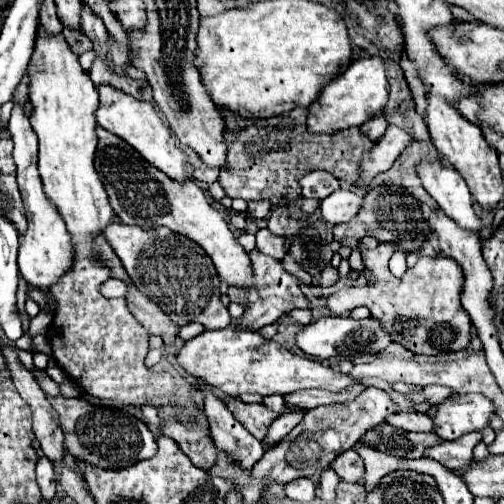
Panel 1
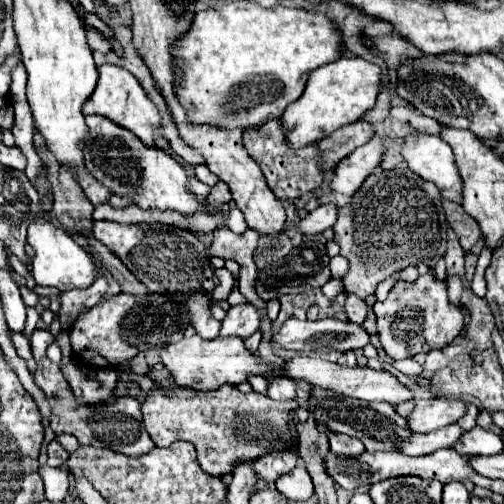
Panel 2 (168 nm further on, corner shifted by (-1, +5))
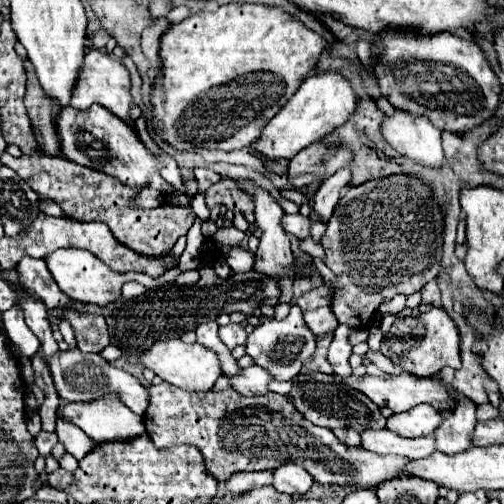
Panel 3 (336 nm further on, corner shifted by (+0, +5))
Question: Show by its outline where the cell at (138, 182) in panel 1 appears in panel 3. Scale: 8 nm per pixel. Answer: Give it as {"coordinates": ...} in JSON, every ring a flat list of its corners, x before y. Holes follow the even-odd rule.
{"coordinates":[[91,105,85,111,73,107,61,109,59,113,59,143,63,145,63,155,77,165,99,169,111,177,117,177,135,191,147,187,147,179,161,171,161,163,149,153,149,149,139,141,133,127,123,123,119,117,103,109,101,105]]}

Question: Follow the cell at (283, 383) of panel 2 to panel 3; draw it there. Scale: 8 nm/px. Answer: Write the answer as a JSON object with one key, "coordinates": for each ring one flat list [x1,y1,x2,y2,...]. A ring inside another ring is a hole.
{"coordinates":[[251,365,247,369,239,371,239,377,229,377,231,389,235,389,241,395,265,395,267,393,267,383,271,381,271,375,257,365]]}

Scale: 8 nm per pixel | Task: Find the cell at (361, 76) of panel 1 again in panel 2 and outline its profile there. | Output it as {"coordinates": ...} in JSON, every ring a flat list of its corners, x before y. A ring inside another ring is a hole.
{"coordinates":[[340,57,338,61,316,69,314,73,310,73,302,97,292,103,292,109,286,109,282,115,288,143,298,149,312,141,324,139,344,125,360,121,362,115,376,103,380,89,380,67,362,57]]}

